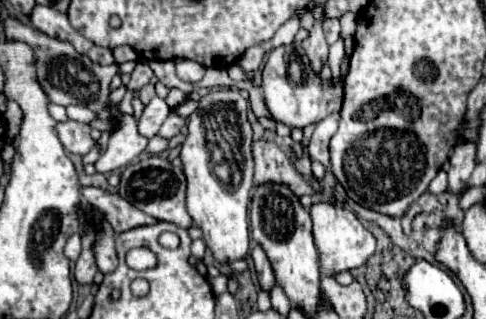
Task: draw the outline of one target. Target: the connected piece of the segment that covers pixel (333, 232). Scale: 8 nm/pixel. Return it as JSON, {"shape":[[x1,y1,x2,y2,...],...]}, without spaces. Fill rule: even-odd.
{"shape":[[320,201,310,207,310,215,312,215,312,223,314,223,312,233,314,233,314,243,316,243,316,249,320,255,320,273,322,275,334,277,336,273,358,269,376,253,376,237,360,223,356,213,352,213,350,209,336,205,336,203]]}

